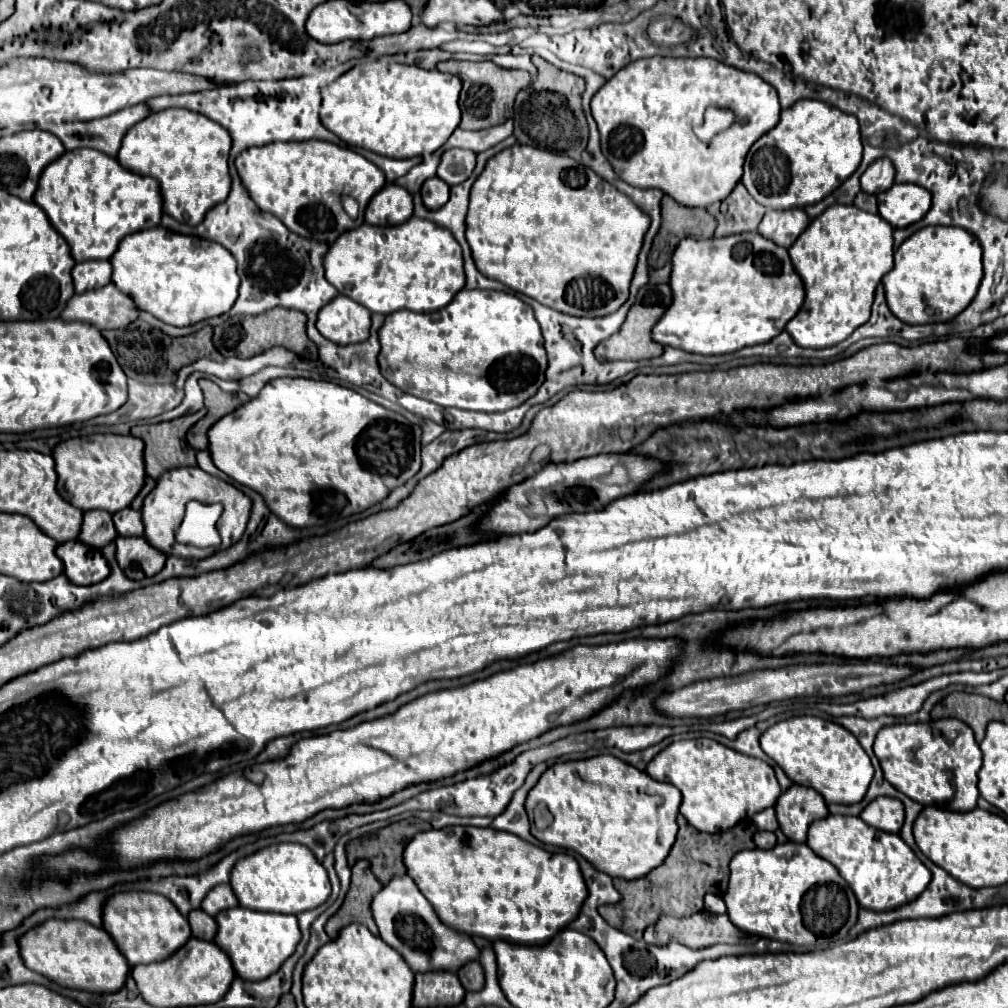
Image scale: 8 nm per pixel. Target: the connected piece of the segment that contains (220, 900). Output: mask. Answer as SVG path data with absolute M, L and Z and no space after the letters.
M218 884L218 888L212 888L200 904L200 908L204 912L210 912L210 916L216 916L220 910L228 910L234 906L238 906L238 900L236 900L230 884Z

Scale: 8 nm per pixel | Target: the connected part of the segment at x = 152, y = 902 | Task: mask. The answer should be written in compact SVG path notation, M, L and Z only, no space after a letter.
M154 892L112 894L102 906L102 926L114 938L118 950L126 956L130 966L164 960L172 956L180 946L184 946L192 936L188 920L182 918L170 900Z

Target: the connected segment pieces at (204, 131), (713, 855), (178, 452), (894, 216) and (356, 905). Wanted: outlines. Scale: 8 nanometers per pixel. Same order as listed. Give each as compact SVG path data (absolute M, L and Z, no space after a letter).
M166 108L152 112L126 132L116 160L130 172L158 180L164 212L174 220L198 226L206 212L224 202L230 192L228 152L232 138L226 128L210 118L186 108Z
M678 814L678 838L668 854L668 858L654 868L650 874L638 880L620 880L614 878L614 886L622 894L620 902L604 906L604 920L634 936L642 938L642 932L648 924L654 924L662 914L672 914L672 916L690 916L702 910L704 906L704 896L716 894L724 896L728 888L728 864L732 856L744 848L756 848L752 842L752 836L756 832L756 826L748 822L740 822L732 830L726 832L716 832L716 834L704 834L692 828L682 814Z
M202 408L200 412L188 414L188 416L180 416L176 420L170 422L160 422L160 424L152 424L152 426L134 426L132 434L142 438L146 444L144 450L144 460L146 460L146 474L152 476L154 480L160 478L162 472L172 470L172 468L180 468L180 466L196 466L196 450L190 448L188 440L186 440L186 432L192 428L192 424L196 424L202 416L206 416L206 408Z
M894 184L890 190L878 194L878 214L886 222L890 222L892 228L906 228L906 226L918 222L930 210L930 204L932 204L930 192L916 184Z
M358 860L352 866L352 884L350 884L350 890L344 898L344 904L340 906L336 916L332 916L330 922L328 922L330 934L336 936L344 926L348 926L352 922L360 922L366 928L376 926L374 920L372 920L370 902L380 888L382 888L382 884L372 874L370 862L368 860Z

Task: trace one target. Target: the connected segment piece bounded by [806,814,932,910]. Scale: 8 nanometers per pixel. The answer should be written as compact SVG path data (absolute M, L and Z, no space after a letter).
M828 814L826 818L810 824L808 830L808 842L806 842L820 858L826 858L830 864L838 868L842 878L850 884L854 890L858 904L868 910L894 910L902 904L908 904L916 896L920 896L926 886L930 884L930 870L920 862L920 858L906 846L906 842L898 834L882 832L872 826L868 826L862 818L858 816L832 816Z

